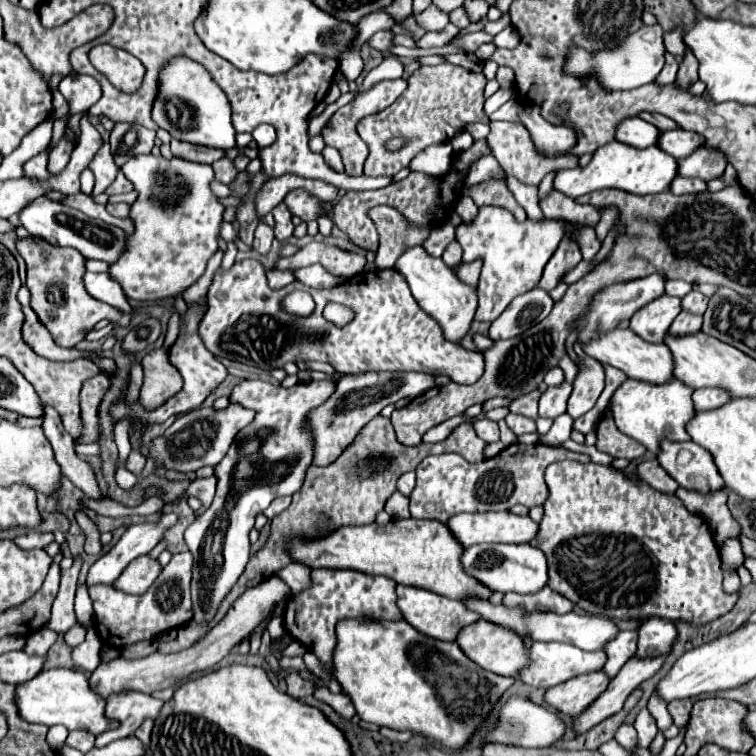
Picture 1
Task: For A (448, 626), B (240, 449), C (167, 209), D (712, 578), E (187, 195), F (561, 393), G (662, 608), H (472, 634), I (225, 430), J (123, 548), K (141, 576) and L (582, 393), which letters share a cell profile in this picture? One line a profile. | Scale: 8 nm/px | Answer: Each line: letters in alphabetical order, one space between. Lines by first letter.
A
B
C E
D G
F
H
I
J
K
L

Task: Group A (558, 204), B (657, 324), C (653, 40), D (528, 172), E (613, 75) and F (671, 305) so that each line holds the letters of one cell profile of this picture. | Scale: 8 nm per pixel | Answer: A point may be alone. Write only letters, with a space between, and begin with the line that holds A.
A
B F
C E
D

